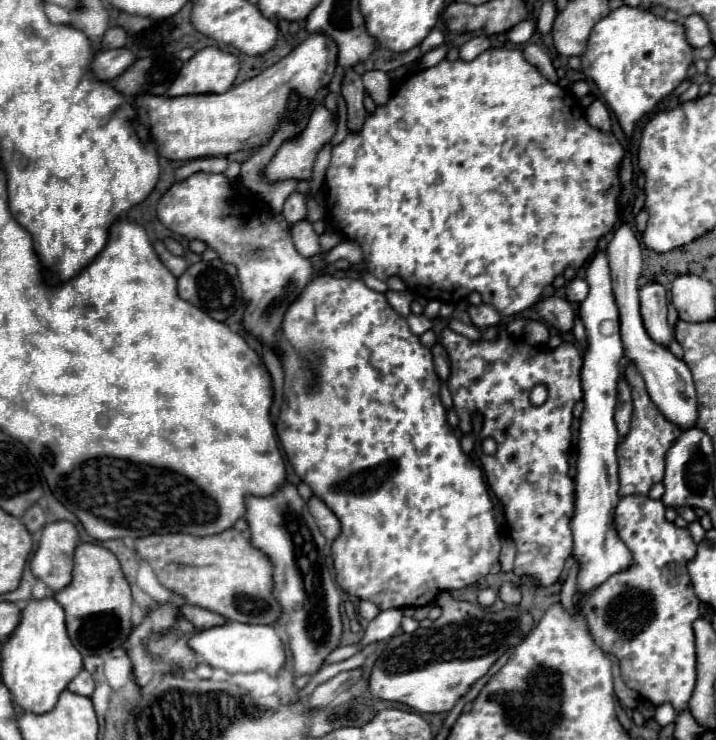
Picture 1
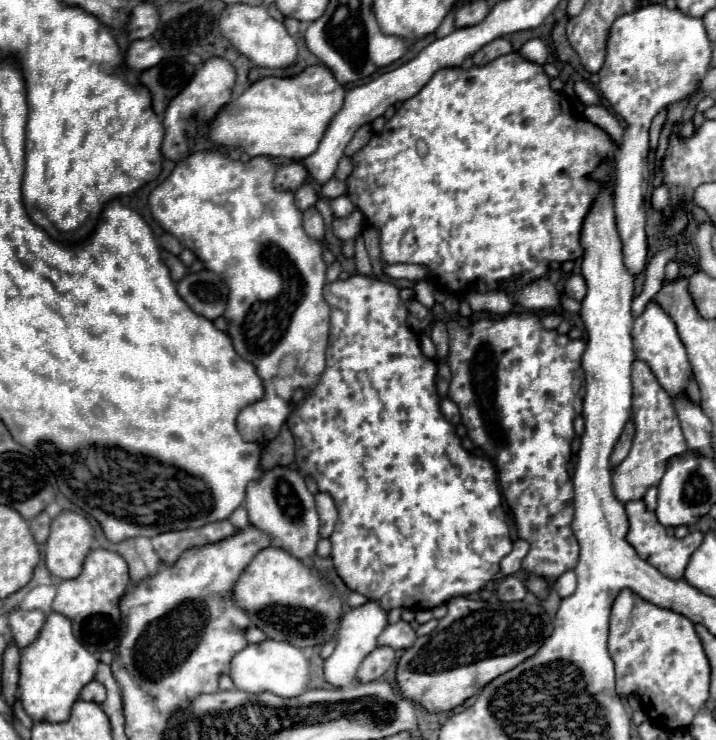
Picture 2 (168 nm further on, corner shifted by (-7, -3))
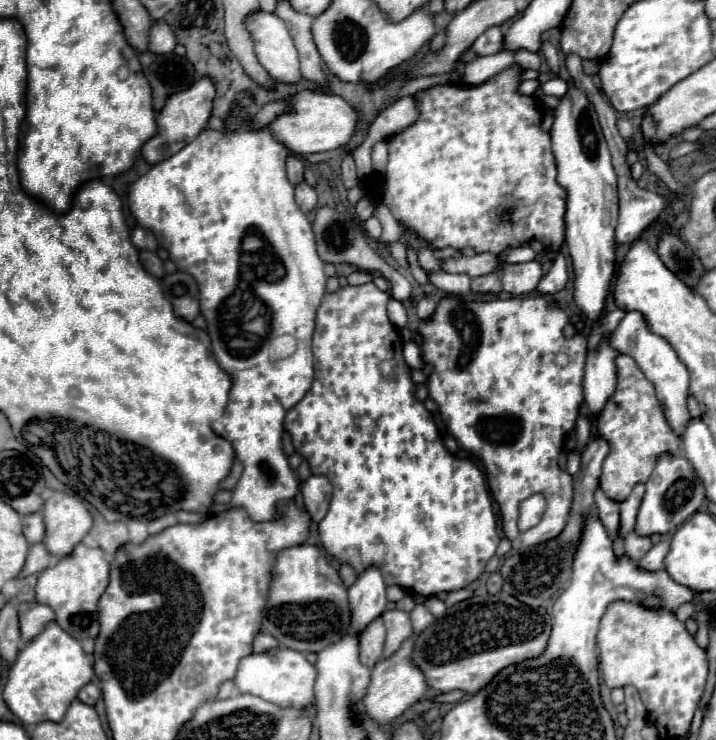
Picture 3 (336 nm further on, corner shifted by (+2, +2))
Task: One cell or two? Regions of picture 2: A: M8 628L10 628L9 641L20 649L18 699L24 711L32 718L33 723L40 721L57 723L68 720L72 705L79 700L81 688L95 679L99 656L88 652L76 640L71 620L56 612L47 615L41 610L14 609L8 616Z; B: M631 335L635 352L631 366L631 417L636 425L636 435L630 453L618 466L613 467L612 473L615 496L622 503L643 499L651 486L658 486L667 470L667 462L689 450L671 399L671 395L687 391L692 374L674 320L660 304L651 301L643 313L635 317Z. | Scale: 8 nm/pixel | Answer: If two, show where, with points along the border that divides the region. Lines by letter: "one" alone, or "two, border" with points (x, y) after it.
A: two, border (47, 615), (35, 638), (20, 649)
B: two, border (635, 359), (641, 359), (649, 367), (658, 383), (670, 395)

